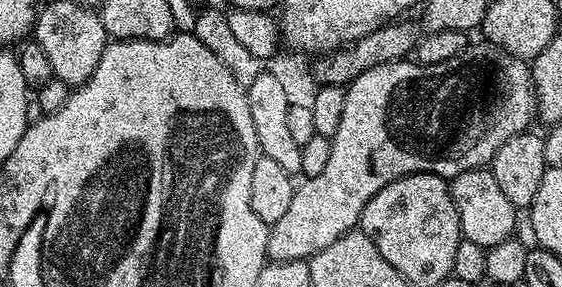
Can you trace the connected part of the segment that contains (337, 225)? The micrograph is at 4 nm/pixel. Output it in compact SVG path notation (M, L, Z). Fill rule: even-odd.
M486 40L480 43L480 46L468 44L453 60L444 60L442 64L421 64L414 60L390 62L369 68L369 72L361 72L361 76L352 80L346 87L345 112L341 112L341 125L331 139L325 168L317 176L303 178L296 185L289 209L268 229L270 261L310 260L321 248L329 248L333 240L358 227L365 204L381 188L410 174L436 174L438 178L450 180L466 170L486 167L505 140L530 127L527 125L537 114L530 65Z

